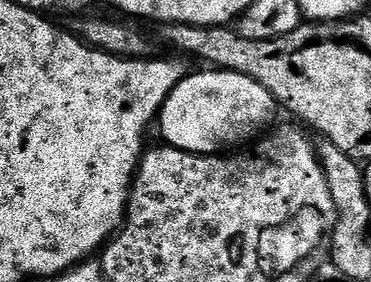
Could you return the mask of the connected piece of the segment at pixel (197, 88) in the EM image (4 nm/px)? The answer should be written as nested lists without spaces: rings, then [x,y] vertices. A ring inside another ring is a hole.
[[[204,72],[208,73],[196,73],[193,77],[192,74],[185,76],[184,80],[179,81],[174,87],[174,91],[166,98],[163,107],[160,108],[158,126],[160,125],[160,133],[164,136],[161,138],[167,144],[187,153],[220,155],[225,151],[232,151],[243,146],[240,145],[243,141],[249,140],[248,142],[251,142],[253,139],[259,138],[273,124],[271,121],[276,117],[278,103],[270,95],[270,91],[266,91],[266,87],[262,87],[262,83],[258,83],[241,73]]]

